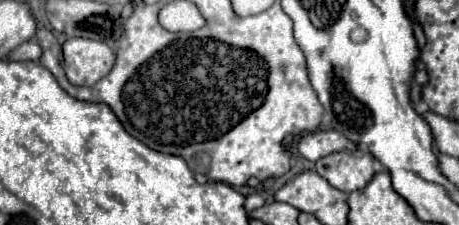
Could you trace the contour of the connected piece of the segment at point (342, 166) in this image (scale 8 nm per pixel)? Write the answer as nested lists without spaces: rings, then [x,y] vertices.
[[[367,150],[333,152],[317,160],[315,170],[341,192],[365,188],[377,174],[373,168],[373,156]]]

